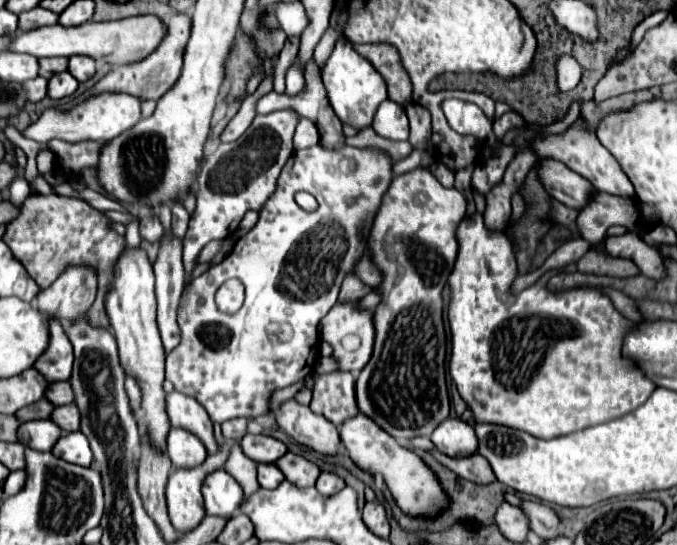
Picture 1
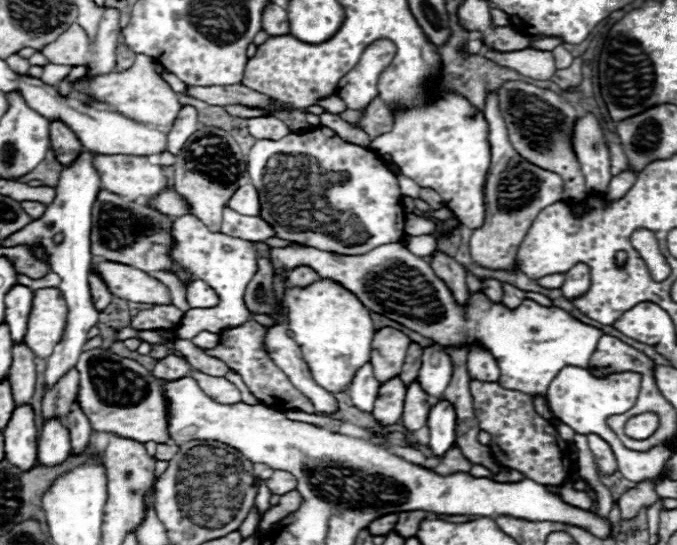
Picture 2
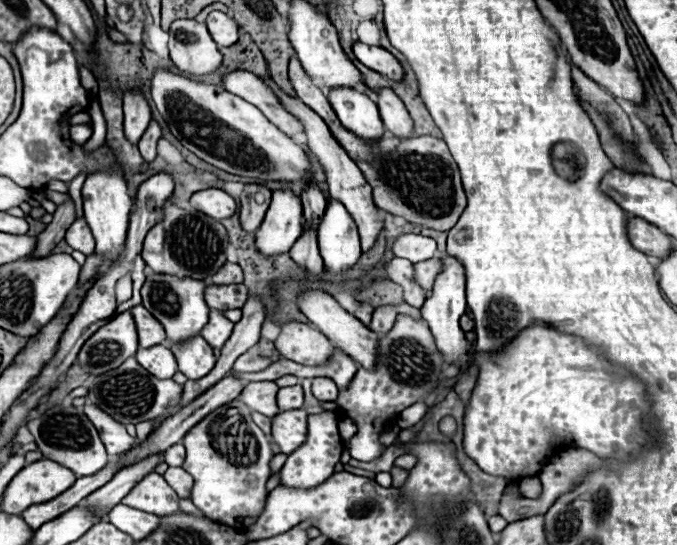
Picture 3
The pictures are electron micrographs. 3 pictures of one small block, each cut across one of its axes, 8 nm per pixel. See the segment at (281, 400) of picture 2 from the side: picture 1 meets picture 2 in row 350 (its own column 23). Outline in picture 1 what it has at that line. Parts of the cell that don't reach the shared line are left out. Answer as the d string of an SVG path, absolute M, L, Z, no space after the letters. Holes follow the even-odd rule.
M32 194L24 202L18 218L8 224L8 230L2 238L12 250L14 258L26 268L26 272L36 280L40 288L54 284L54 280L68 266L90 266L98 274L98 296L86 316L94 320L94 324L102 324L102 328L110 328L106 320L106 308L102 308L102 300L106 300L106 276L110 276L110 268L114 268L114 260L118 260L118 252L124 248L124 238L116 234L112 228L112 220L86 204L80 198L66 196L42 196Z

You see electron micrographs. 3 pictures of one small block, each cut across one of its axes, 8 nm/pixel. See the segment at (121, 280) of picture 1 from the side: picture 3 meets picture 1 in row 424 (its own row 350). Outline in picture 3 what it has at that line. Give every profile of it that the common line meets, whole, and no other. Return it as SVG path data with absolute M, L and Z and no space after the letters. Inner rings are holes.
M158 344L158 348L140 348L136 352L136 360L140 362L140 366L144 366L152 376L158 376L160 380L170 380L176 372L178 372L178 364L176 358L172 354L170 348L166 348L164 344Z

